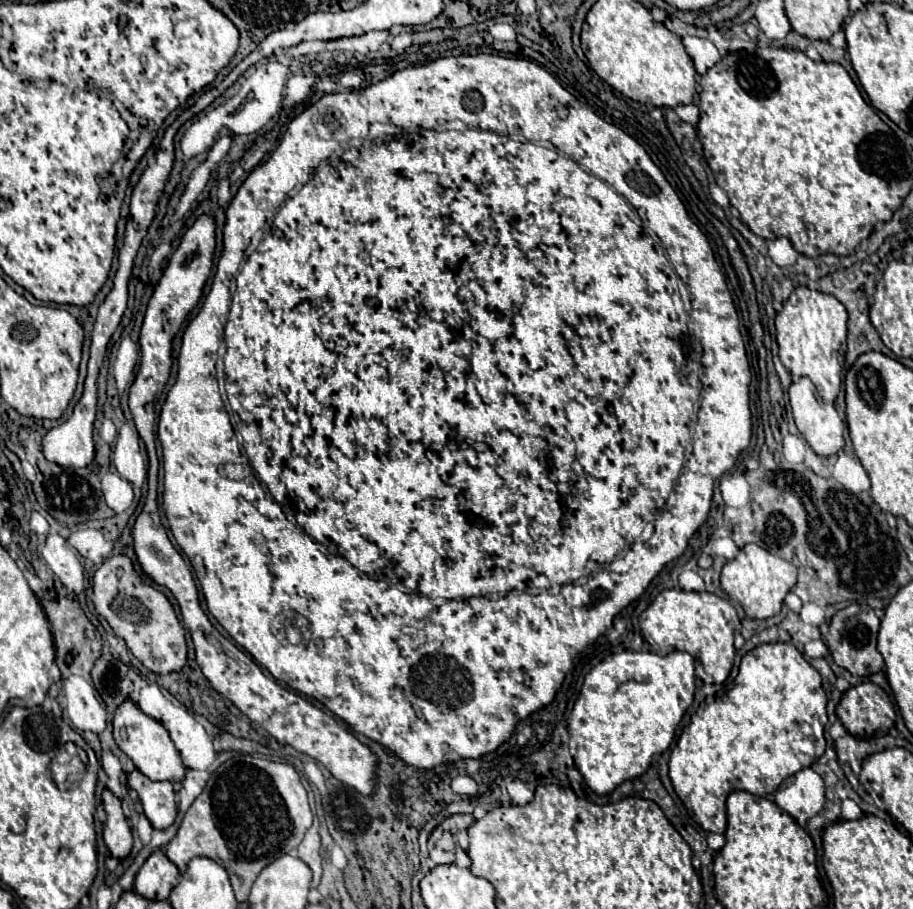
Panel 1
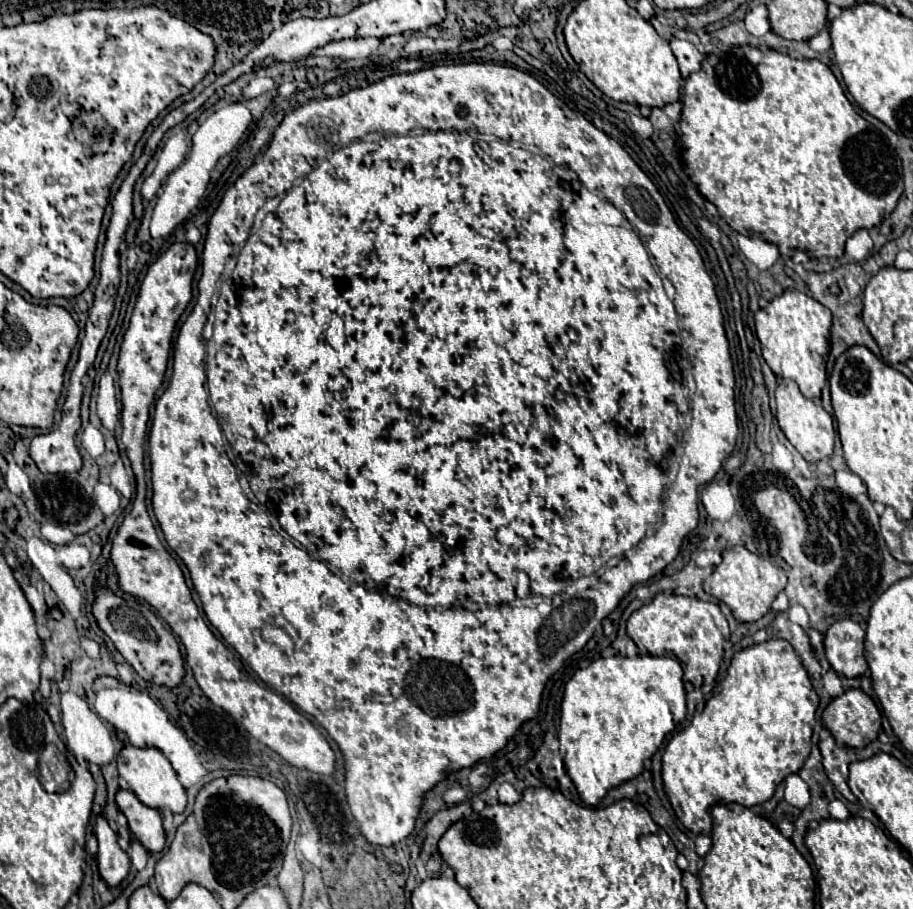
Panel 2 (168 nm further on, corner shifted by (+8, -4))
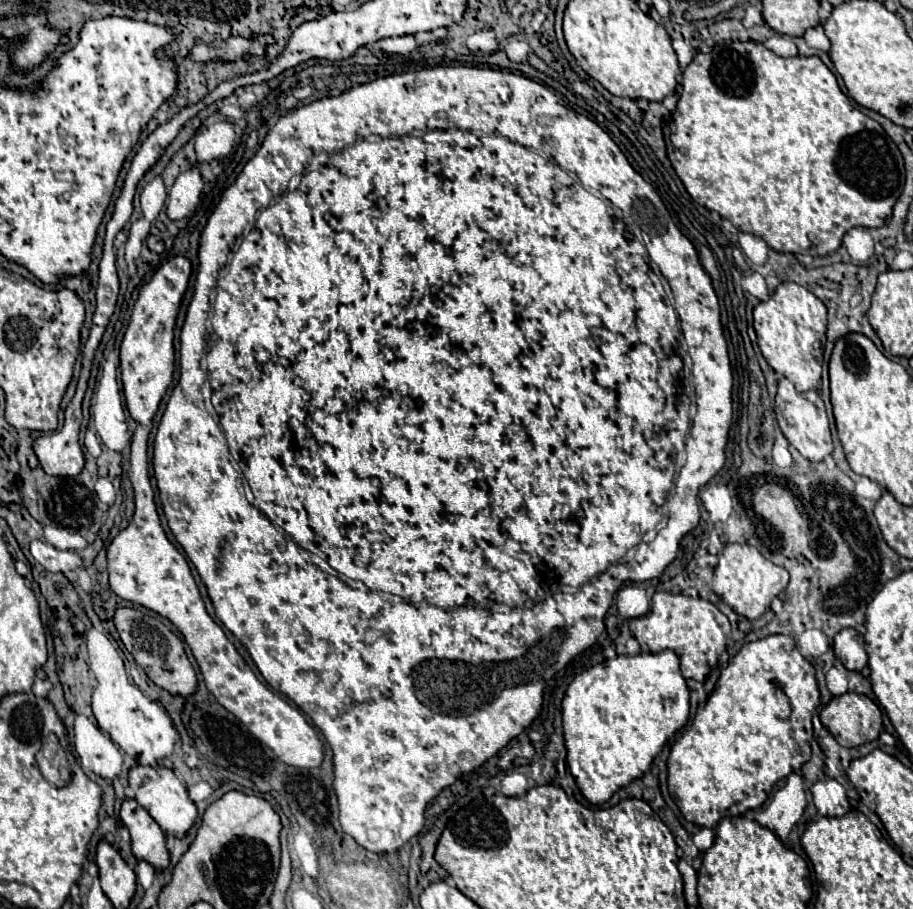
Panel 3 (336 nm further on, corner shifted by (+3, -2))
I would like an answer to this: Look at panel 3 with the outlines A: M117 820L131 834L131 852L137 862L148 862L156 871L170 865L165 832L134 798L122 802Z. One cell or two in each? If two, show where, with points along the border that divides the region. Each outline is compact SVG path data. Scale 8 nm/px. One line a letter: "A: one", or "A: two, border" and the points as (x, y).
A: one

